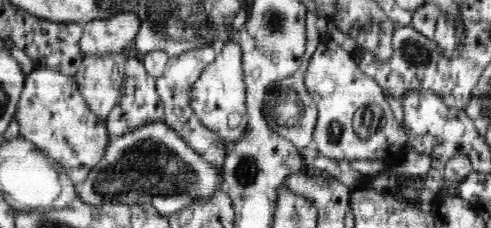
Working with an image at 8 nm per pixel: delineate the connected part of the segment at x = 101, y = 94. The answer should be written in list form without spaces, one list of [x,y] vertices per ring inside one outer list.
[[[122,53],[84,56],[74,75],[84,102],[101,121],[105,121],[116,104],[125,76],[123,65],[126,59]]]

